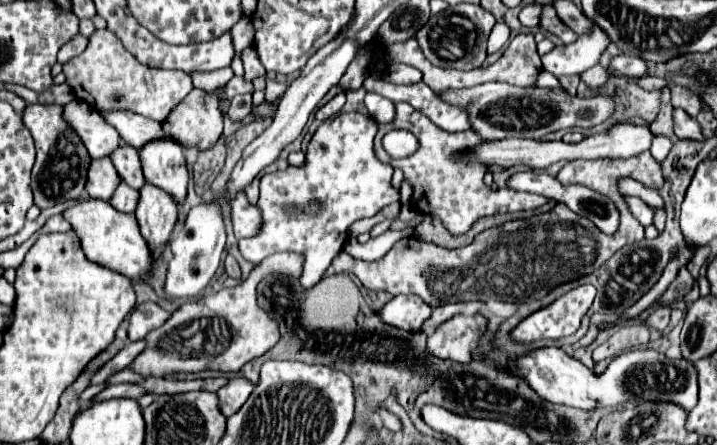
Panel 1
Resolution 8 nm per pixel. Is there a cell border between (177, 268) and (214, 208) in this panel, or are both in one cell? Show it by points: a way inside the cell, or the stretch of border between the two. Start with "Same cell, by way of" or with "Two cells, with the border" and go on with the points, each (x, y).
Same cell, by way of (179, 266)

